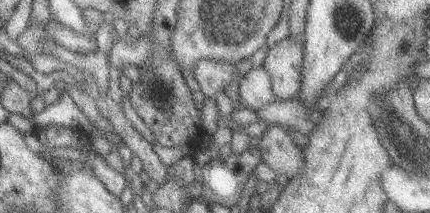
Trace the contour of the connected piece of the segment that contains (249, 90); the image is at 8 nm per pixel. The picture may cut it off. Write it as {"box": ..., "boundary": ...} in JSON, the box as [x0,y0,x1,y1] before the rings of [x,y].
{"box":[238,65,274,111],"boundary":[[[261,65],[245,72],[238,81],[240,108],[257,111],[274,100],[268,74]]]}

